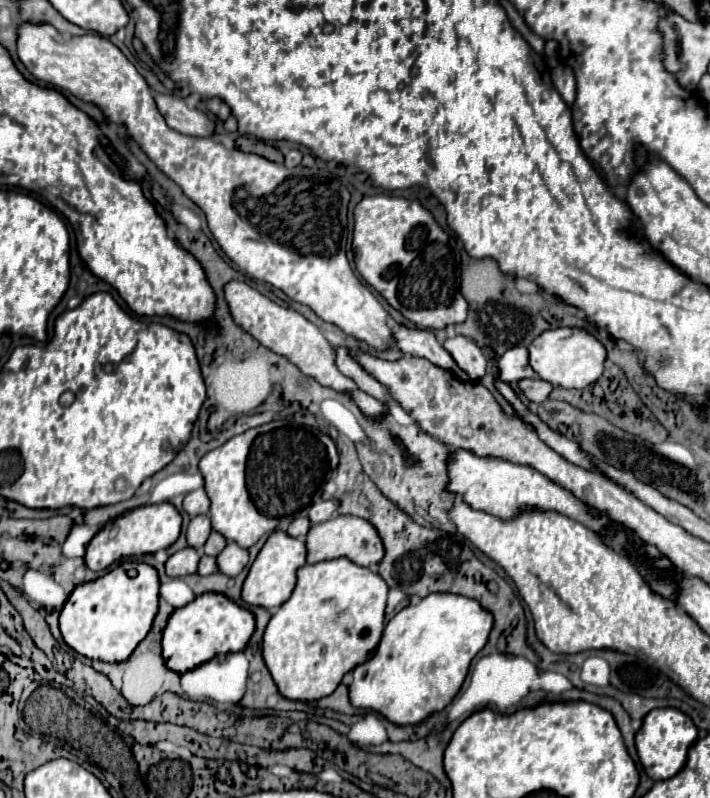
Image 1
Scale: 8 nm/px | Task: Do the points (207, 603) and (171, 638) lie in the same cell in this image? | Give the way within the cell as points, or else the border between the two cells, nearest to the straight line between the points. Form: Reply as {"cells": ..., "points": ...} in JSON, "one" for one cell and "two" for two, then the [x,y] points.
{"cells":"one","points":[[173,628]]}

